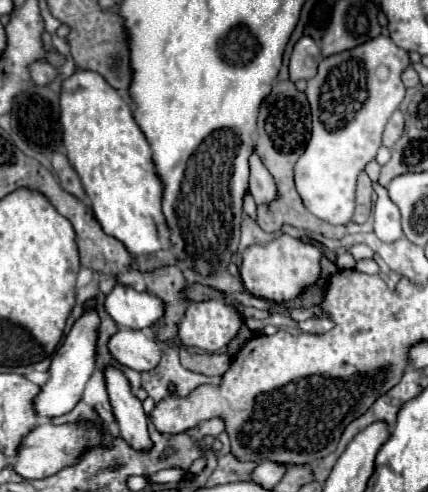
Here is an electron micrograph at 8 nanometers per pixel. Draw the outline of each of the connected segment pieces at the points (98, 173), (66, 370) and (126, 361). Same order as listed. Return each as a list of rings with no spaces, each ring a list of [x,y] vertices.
[[[87,70],[75,72],[71,78],[63,82],[61,128],[63,128],[63,146],[67,150],[67,158],[71,160],[73,168],[77,170],[83,182],[83,188],[87,192],[87,198],[91,202],[91,208],[101,228],[109,236],[117,238],[127,248],[127,252],[135,258],[151,256],[157,250],[169,250],[171,230],[161,210],[161,198],[165,186],[159,174],[155,172],[149,142],[133,118],[129,100],[125,100],[115,88],[109,88],[109,84],[105,84],[105,80],[97,76],[97,72],[87,72]]]
[[[91,298],[83,304],[83,314],[75,320],[71,332],[65,336],[61,348],[53,356],[51,370],[49,370],[49,380],[35,398],[35,410],[37,410],[39,416],[55,418],[55,416],[67,414],[81,400],[85,384],[93,376],[93,370],[95,370],[99,324],[101,324],[101,320],[99,320],[99,314],[97,314],[97,302],[95,302],[95,298]]]
[[[121,328],[109,340],[109,350],[123,366],[129,366],[137,372],[157,368],[157,364],[161,362],[161,348],[145,330]]]

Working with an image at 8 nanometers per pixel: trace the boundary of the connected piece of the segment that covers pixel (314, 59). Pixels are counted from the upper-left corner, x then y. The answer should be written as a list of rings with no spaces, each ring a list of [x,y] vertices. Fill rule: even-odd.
[[[303,36],[295,48],[293,48],[293,54],[291,54],[291,62],[289,62],[289,74],[291,74],[291,80],[297,82],[301,78],[309,80],[317,74],[317,66],[321,62],[321,50],[319,46],[315,44],[315,40],[311,36]]]

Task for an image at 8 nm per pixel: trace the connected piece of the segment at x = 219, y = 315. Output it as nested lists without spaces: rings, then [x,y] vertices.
[[[221,298],[191,302],[179,324],[179,340],[183,346],[217,352],[237,336],[243,320],[243,312]]]

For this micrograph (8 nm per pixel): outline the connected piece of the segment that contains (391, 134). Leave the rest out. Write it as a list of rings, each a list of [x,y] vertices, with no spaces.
[[[395,110],[393,112],[393,116],[389,118],[389,122],[387,122],[387,126],[385,126],[385,132],[383,132],[383,144],[387,146],[387,148],[391,148],[397,140],[399,140],[399,136],[401,136],[401,132],[403,132],[403,112],[401,110]]]

